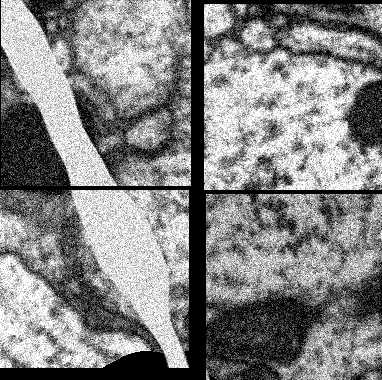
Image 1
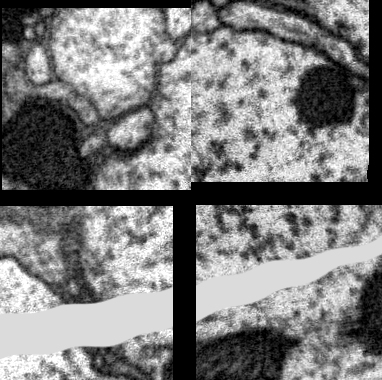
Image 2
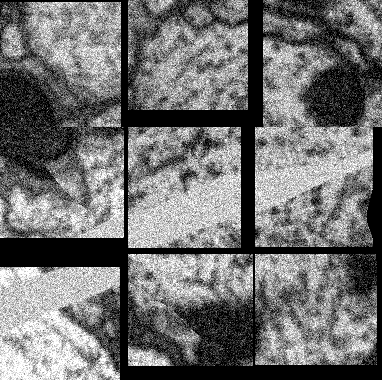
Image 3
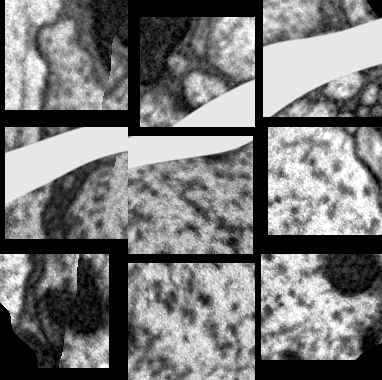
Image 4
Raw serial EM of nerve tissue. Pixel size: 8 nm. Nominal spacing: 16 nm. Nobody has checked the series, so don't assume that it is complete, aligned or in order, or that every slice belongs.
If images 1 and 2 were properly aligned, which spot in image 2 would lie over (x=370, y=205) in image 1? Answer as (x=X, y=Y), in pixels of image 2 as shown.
(x=337, y=218)

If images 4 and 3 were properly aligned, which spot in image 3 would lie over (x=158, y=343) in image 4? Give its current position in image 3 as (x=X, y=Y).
(x=267, y=290)

